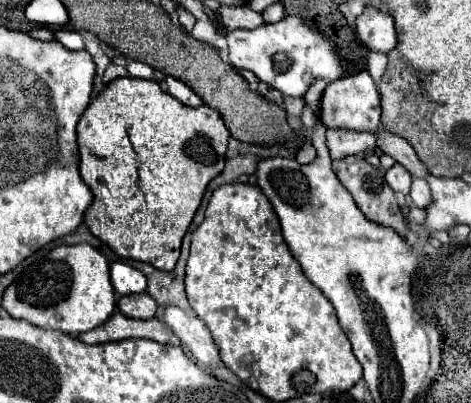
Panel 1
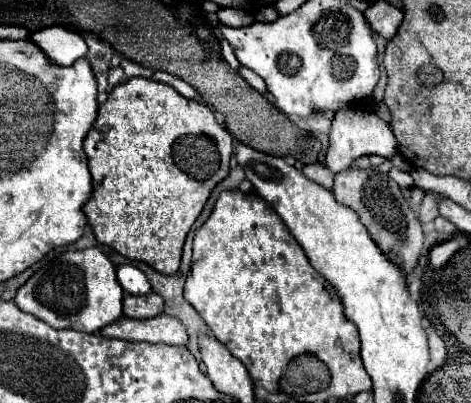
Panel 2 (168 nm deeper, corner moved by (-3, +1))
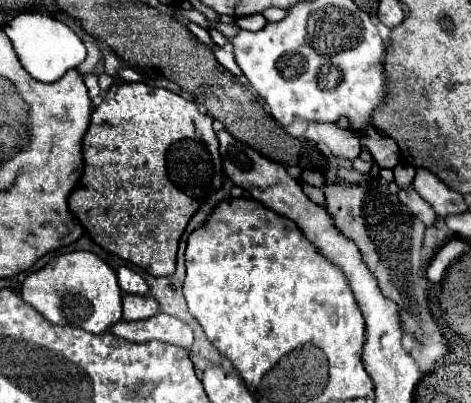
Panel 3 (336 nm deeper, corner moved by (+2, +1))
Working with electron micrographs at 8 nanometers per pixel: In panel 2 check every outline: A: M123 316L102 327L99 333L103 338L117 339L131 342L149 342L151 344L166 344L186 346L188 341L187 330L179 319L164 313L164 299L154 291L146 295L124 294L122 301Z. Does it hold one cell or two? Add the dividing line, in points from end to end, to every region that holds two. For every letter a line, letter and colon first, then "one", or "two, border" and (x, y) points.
A: two, border (163, 313), (160, 312), (148, 318), (130, 318), (123, 315)

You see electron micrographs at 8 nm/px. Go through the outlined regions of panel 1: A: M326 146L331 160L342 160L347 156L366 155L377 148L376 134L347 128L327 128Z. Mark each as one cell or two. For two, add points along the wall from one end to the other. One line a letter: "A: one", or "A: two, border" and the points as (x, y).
A: one

